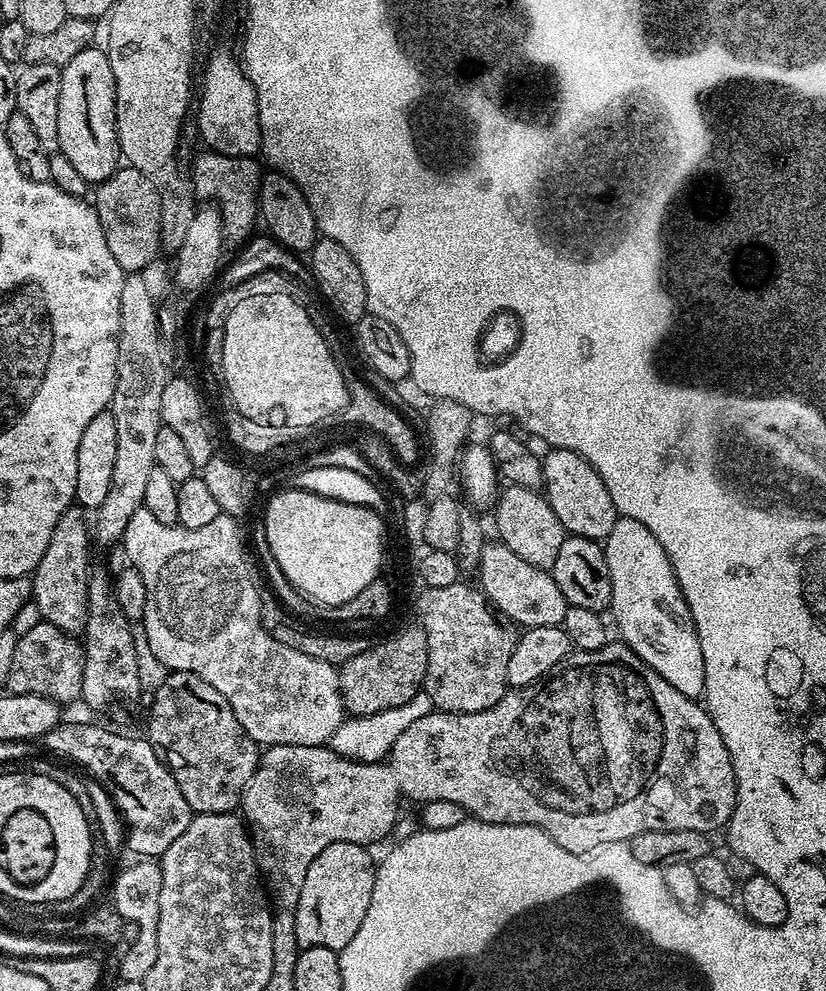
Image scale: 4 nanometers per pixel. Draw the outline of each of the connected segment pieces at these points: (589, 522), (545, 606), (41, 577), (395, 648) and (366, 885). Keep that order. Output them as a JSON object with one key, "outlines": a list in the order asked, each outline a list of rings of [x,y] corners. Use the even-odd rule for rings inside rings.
{"outlines":[[[[569,448],[547,449],[548,453],[543,453],[544,462],[544,487],[543,495],[548,497],[550,510],[558,514],[558,522],[562,522],[565,533],[570,536],[581,536],[591,540],[604,541],[614,530],[614,522],[618,518],[614,498],[610,498],[610,490],[606,490],[606,482],[574,450]]],[[[488,542],[482,550],[478,571],[479,591],[483,592],[485,600],[501,617],[509,616],[514,623],[520,624],[521,629],[563,625],[566,610],[570,605],[566,602],[562,590],[558,590],[558,582],[554,582],[549,569],[530,566],[530,562],[518,558],[518,554],[510,550],[510,546]]],[[[73,506],[58,518],[54,534],[50,534],[50,546],[42,554],[35,572],[31,573],[31,603],[38,606],[43,623],[52,624],[58,630],[69,634],[83,633],[88,617],[88,540],[90,544],[90,524],[84,521],[85,513]]],[[[419,626],[404,628],[385,644],[373,643],[362,654],[354,654],[354,658],[338,668],[340,697],[344,700],[345,713],[369,716],[410,702],[410,698],[414,698],[414,694],[424,687],[427,661],[426,634]]],[[[334,842],[310,862],[310,870],[306,870],[306,882],[302,882],[302,894],[298,894],[298,906],[294,918],[294,934],[298,938],[301,949],[314,946],[326,946],[339,953],[358,934],[358,926],[362,926],[362,918],[366,918],[366,910],[370,910],[370,898],[374,894],[377,865],[372,864],[372,856],[367,847],[354,842]]]]}

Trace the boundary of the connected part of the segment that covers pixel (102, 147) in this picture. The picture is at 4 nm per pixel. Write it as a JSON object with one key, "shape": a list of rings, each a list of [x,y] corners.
{"shape":[[[93,46],[82,50],[82,54],[70,58],[61,67],[62,94],[58,94],[58,142],[59,153],[70,160],[72,166],[90,186],[100,184],[110,178],[121,167],[120,143],[116,133],[116,87],[114,70],[110,70],[107,51],[103,47]]]}

